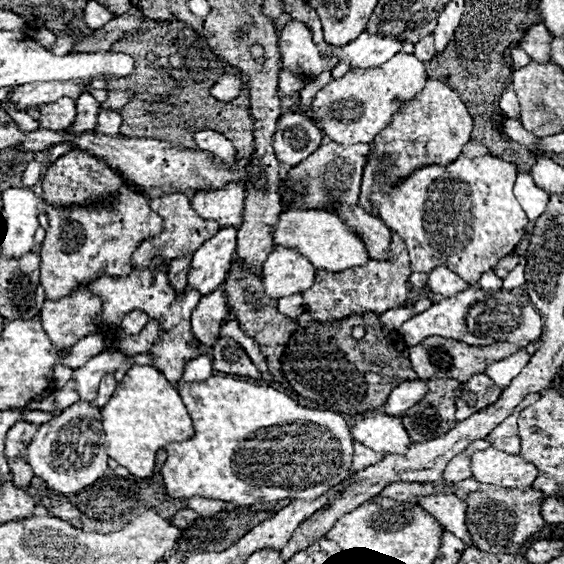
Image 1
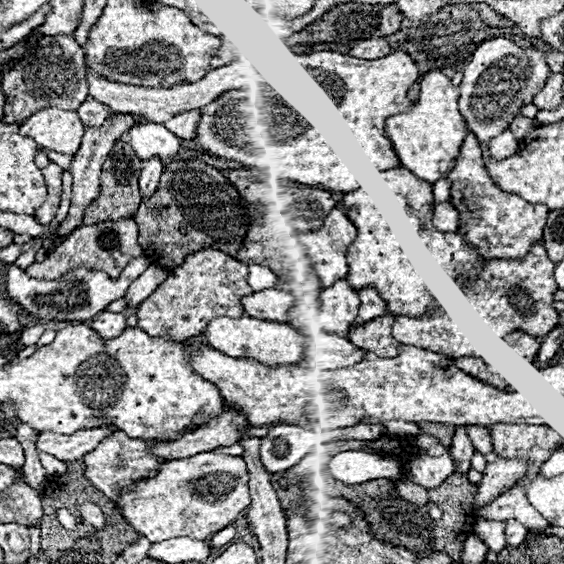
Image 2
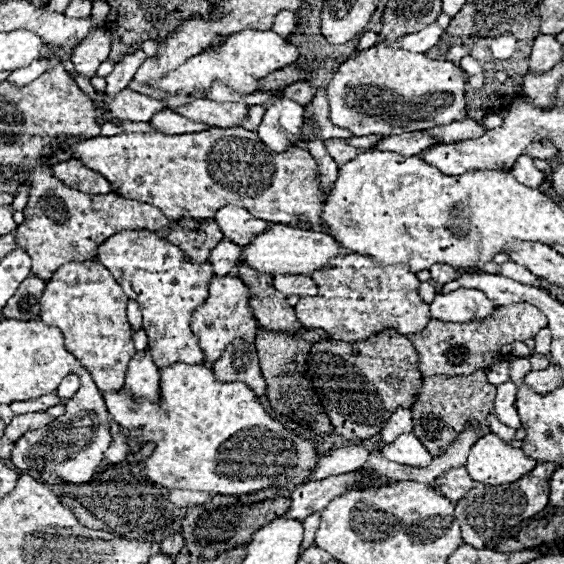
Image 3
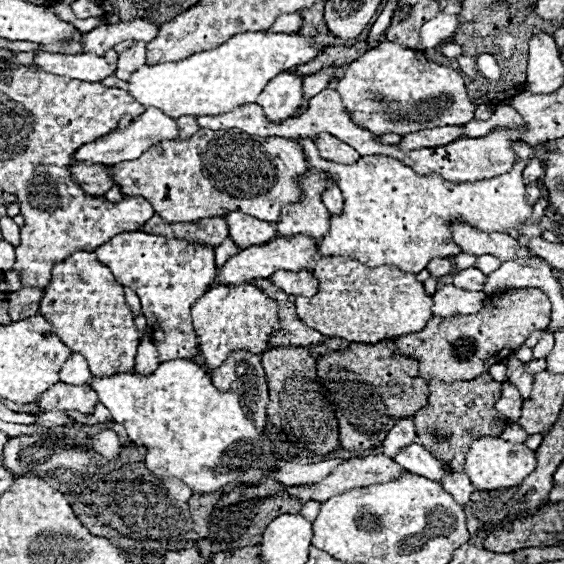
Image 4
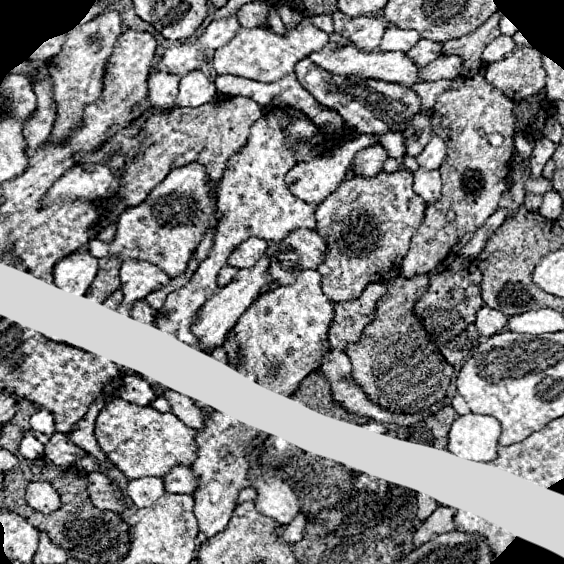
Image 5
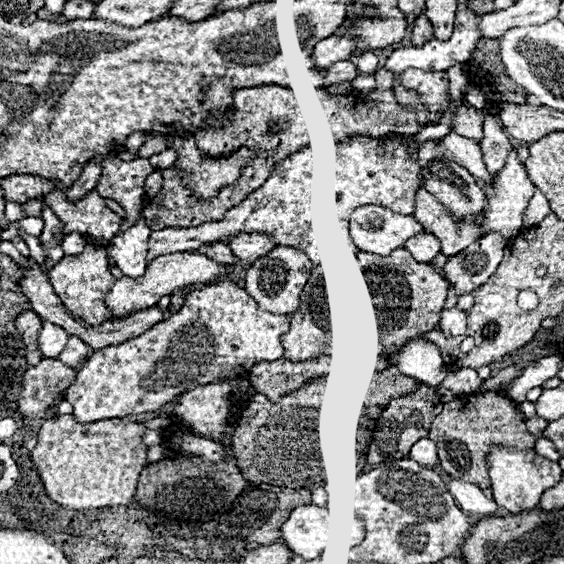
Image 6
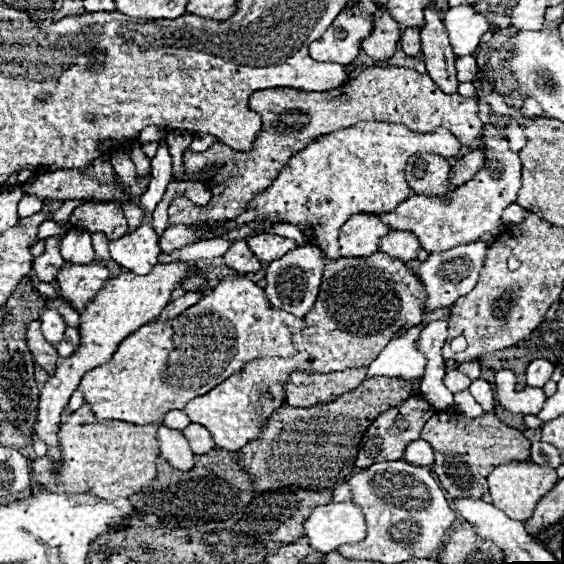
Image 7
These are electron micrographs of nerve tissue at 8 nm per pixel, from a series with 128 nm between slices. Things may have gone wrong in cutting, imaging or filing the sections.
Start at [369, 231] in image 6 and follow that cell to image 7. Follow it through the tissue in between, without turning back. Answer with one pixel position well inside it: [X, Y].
[360, 236]

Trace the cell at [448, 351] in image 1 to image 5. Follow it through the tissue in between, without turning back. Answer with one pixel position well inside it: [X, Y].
[475, 178]

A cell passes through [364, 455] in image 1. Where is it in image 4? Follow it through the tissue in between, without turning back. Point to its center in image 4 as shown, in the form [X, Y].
[291, 474]

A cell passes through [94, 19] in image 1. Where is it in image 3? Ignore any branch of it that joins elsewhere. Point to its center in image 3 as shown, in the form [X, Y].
[51, 27]

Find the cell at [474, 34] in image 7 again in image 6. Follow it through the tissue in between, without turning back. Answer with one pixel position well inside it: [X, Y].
[438, 54]

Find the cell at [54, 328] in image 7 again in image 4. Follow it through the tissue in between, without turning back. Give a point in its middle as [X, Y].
[76, 372]

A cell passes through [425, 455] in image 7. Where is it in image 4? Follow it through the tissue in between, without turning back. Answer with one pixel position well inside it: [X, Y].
[403, 431]

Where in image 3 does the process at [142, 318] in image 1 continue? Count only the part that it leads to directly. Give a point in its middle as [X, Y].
[135, 317]

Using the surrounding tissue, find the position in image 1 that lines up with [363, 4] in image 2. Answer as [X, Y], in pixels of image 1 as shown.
[208, 550]

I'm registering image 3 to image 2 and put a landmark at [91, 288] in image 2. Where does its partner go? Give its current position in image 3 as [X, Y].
[464, 310]

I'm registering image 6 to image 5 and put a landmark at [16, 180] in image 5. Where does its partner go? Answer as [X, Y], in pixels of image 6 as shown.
[109, 42]

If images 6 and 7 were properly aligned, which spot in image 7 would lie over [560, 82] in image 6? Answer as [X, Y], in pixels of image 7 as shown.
[553, 82]

